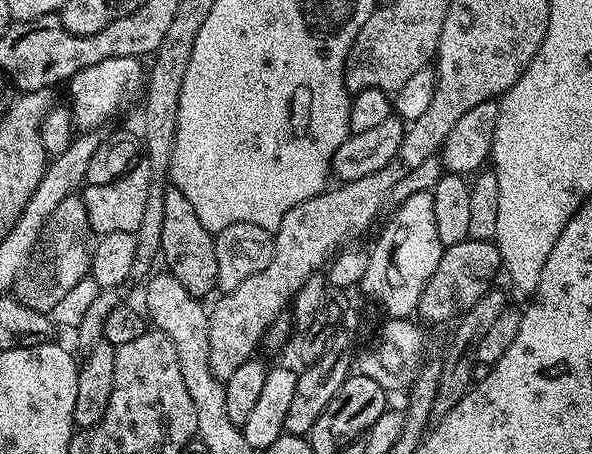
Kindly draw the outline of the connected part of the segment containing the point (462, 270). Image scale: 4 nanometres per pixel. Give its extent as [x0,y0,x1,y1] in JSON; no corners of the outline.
[417,240,502,324]

